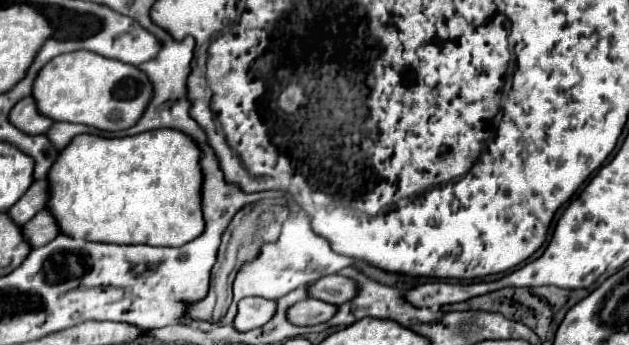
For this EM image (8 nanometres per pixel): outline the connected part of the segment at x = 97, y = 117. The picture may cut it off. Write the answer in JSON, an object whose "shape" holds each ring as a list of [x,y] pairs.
{"shape":[[[79,50],[55,56],[43,66],[35,84],[33,98],[41,114],[57,122],[87,124],[107,132],[121,132],[137,124],[153,100],[153,86],[143,70],[97,52]]]}

